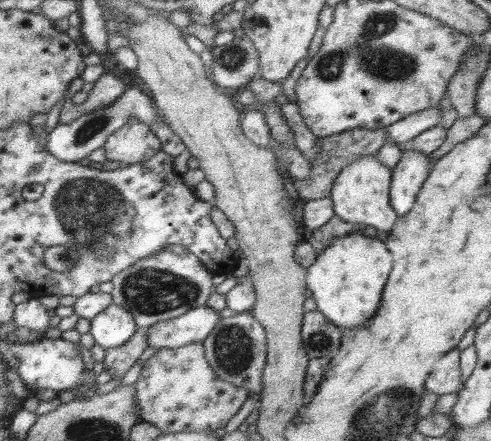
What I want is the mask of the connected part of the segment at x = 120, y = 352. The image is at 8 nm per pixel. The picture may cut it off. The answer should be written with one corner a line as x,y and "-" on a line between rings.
138,328
122,346
106,348
104,368
112,374
112,378
122,378
126,373
131,373
133,364
148,347
146,328

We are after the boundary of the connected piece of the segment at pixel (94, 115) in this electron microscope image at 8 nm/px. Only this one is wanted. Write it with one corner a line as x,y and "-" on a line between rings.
130,85
116,101
102,107
102,109
90,111
79,116
76,120
71,120
68,124
58,124
48,134
46,141
43,142
44,147
48,149
48,152
64,162
78,162
90,155
92,151
103,148
106,139
111,134
114,134
118,128
128,124
130,118
136,118
136,120
140,120
142,124
146,124
148,127
156,124
156,122
165,122
164,117
154,106
150,97
142,90
142,87

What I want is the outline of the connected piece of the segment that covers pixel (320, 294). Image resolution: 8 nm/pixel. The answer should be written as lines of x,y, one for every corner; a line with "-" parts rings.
355,230
349,236
337,239
329,248
321,252
320,256
309,266
306,274
306,286
313,293
318,311
331,323
350,330
364,328
378,312
382,290
386,286
388,274
392,268
392,256
382,241
365,237

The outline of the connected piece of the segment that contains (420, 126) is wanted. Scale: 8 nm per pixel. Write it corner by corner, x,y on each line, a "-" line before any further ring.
440,106
428,108
428,110
410,114
402,120
398,120
398,122
389,124
386,127
386,134
394,144
408,145
418,134
424,132
427,128
436,126
440,122
440,117
442,117
442,108

